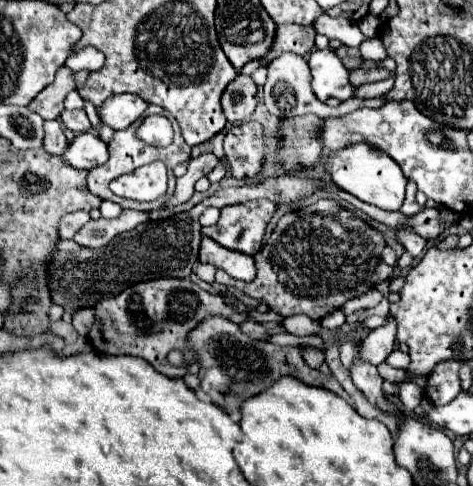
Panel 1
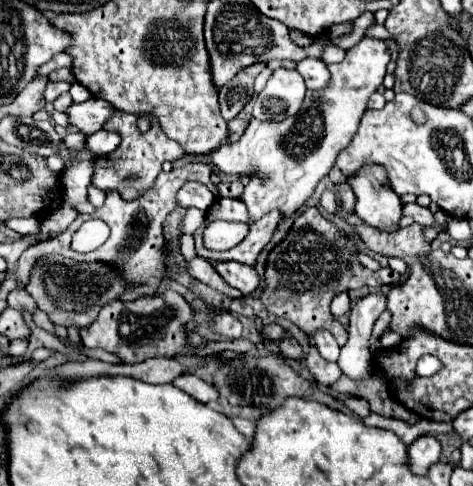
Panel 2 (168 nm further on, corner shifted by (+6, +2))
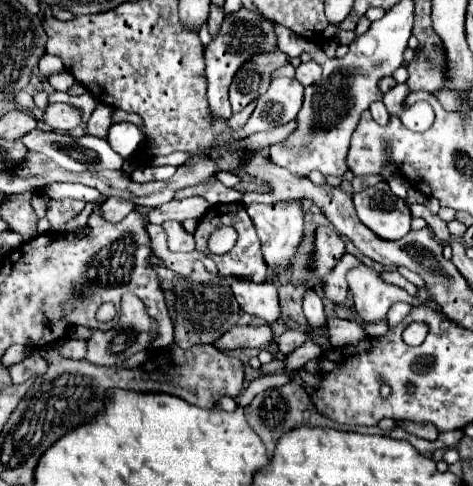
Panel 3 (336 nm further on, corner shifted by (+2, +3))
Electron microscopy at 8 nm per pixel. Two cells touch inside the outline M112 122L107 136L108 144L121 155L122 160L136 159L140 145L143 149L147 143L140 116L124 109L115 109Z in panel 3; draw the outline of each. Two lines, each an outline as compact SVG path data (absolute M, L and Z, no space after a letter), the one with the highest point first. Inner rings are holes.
M115 109L112 115L112 122L129 122L135 123L139 126L141 130L144 131L143 121L137 113L130 113L129 111L124 111L124 109Z
M129 122L113 123L107 140L110 147L121 155L122 160L136 159L140 145L143 149L147 143L144 131L137 124Z

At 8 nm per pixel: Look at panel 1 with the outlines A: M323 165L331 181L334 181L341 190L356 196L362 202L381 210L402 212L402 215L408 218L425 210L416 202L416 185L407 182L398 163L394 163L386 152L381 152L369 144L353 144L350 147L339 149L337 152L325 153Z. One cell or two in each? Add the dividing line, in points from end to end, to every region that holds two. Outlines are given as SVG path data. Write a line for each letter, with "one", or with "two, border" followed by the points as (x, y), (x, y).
A: two, border (408, 182), (404, 190), (404, 201), (399, 211)

